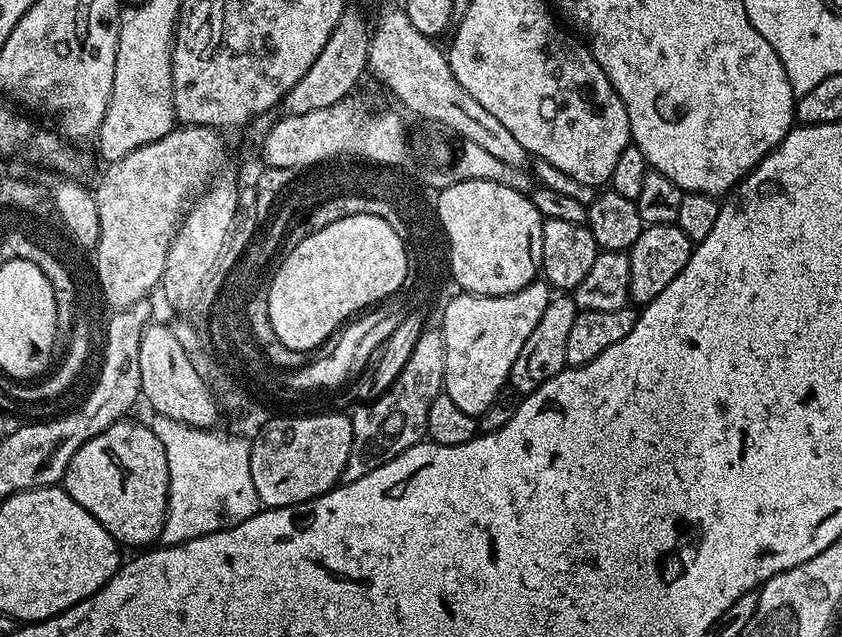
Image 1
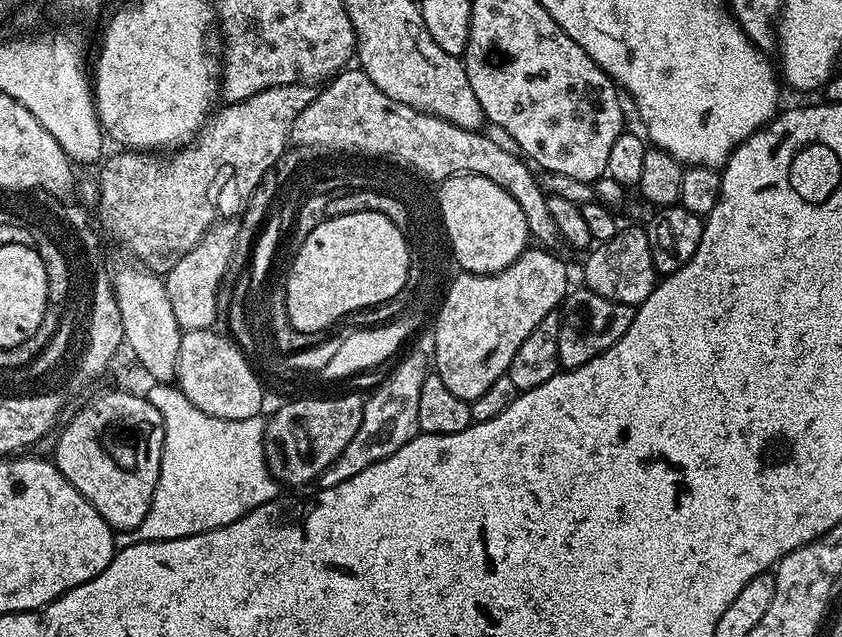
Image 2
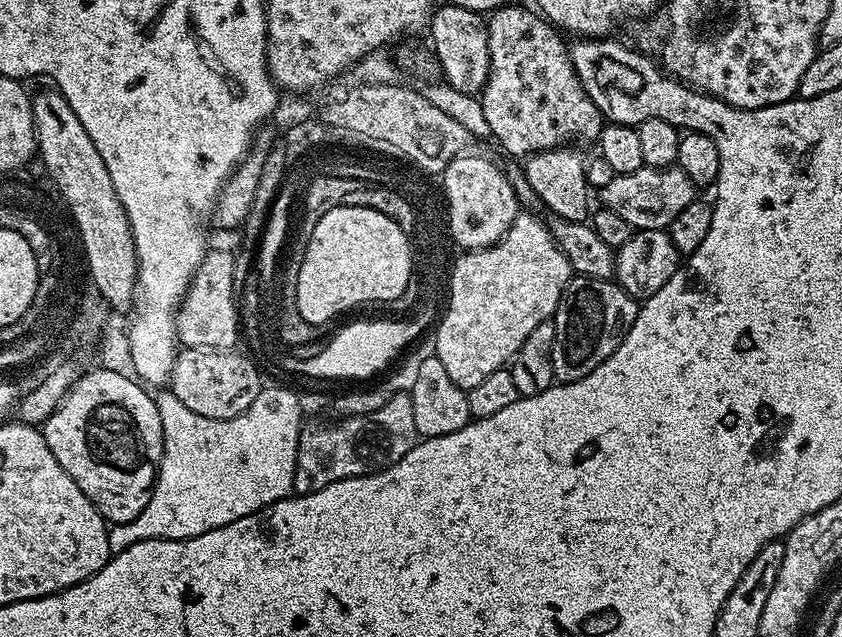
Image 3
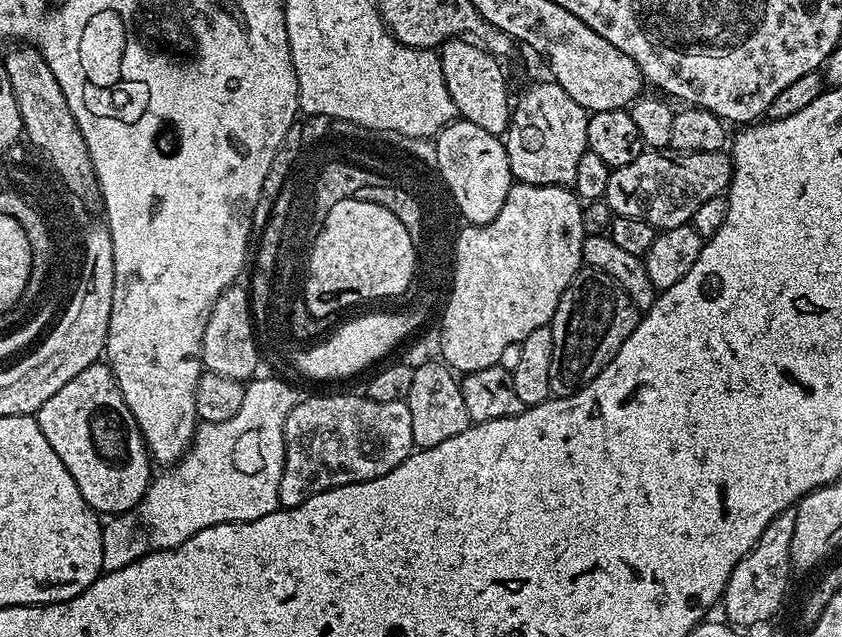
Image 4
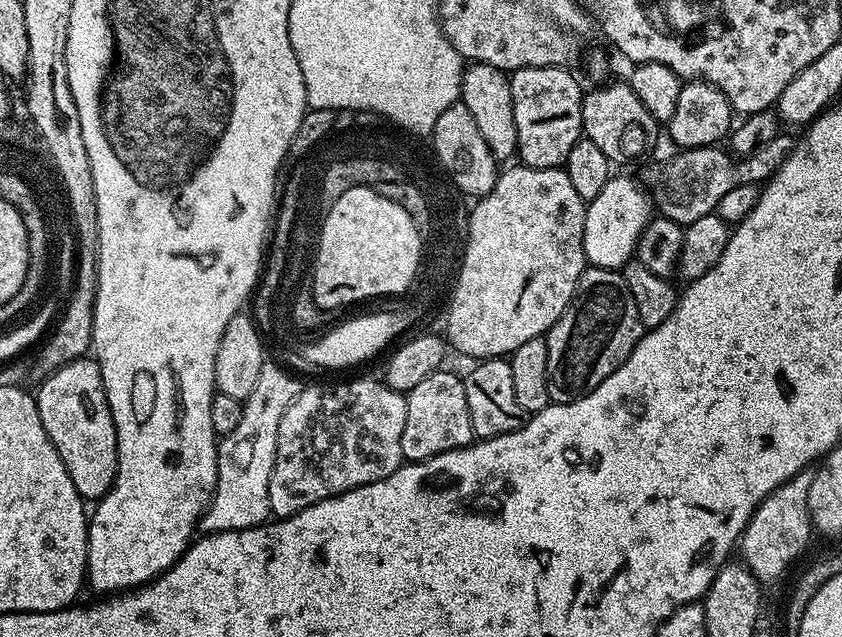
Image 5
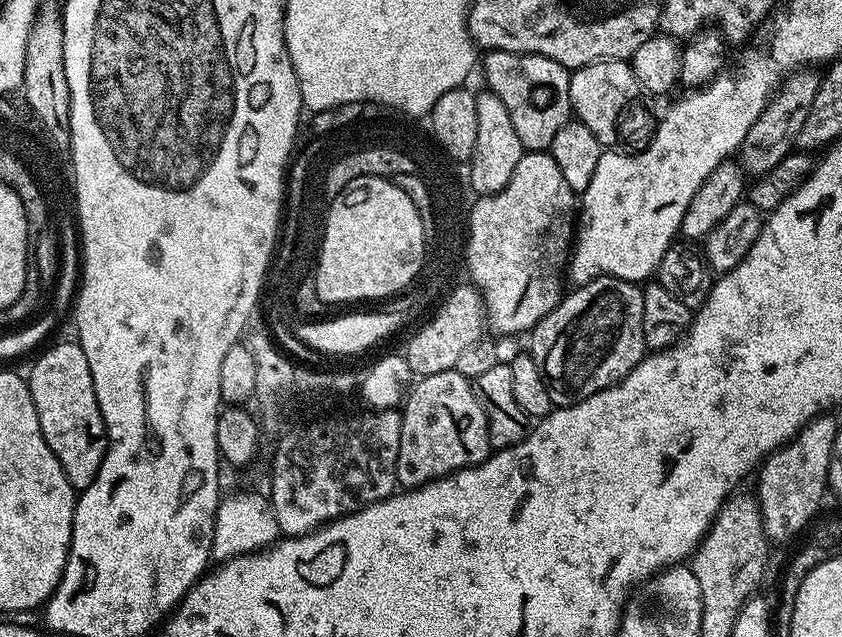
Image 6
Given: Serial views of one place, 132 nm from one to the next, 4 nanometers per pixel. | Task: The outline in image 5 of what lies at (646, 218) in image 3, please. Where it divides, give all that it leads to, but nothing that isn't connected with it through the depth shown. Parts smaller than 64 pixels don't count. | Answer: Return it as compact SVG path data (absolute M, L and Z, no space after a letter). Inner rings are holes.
M777 134L770 142L758 146L746 158L737 158L723 147L686 148L677 151L676 157L669 164L660 168L656 181L650 187L650 196L658 209L659 215L666 219L687 226L698 222L698 218L713 215L722 198L729 190L739 184L763 185L780 168L782 162L792 153L793 137Z

